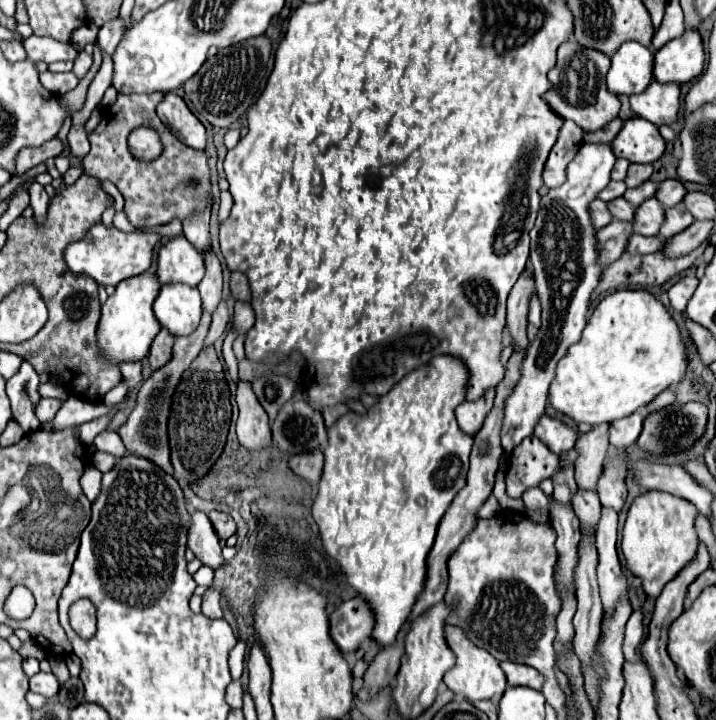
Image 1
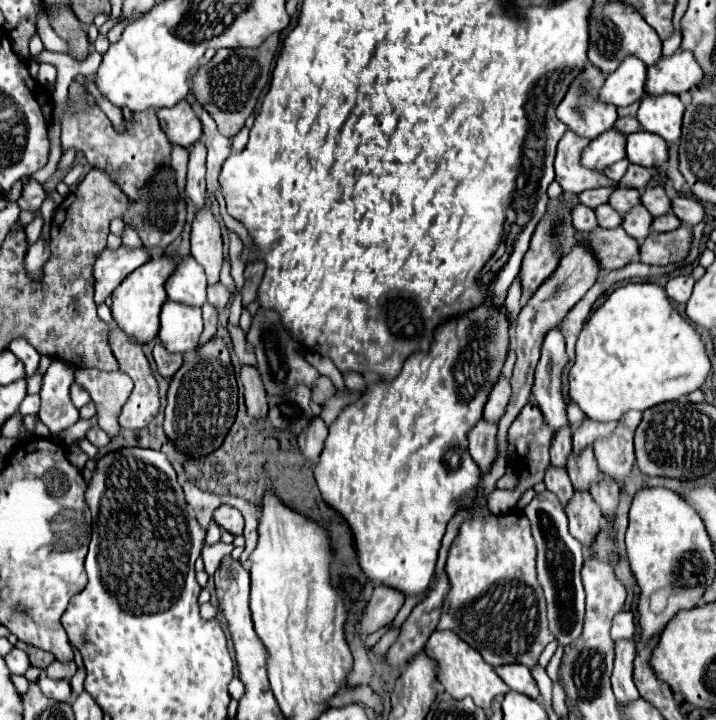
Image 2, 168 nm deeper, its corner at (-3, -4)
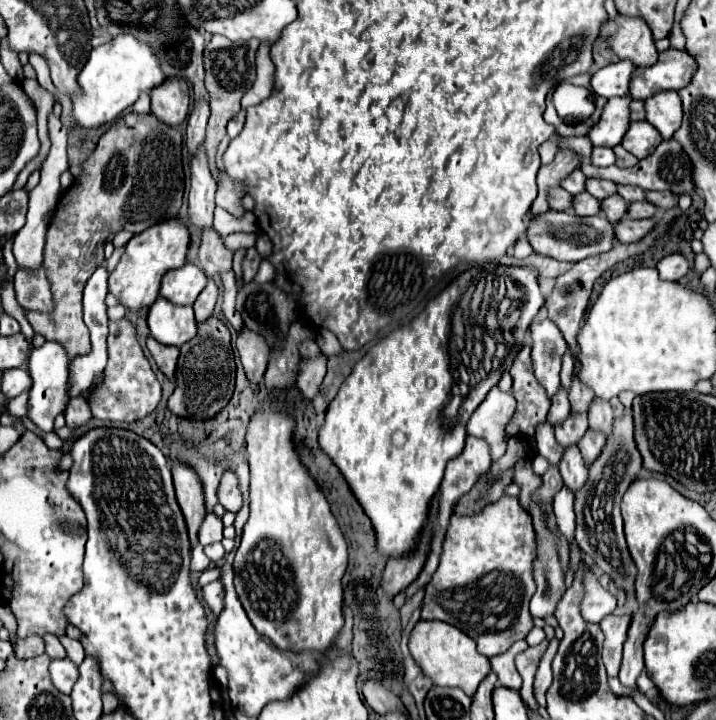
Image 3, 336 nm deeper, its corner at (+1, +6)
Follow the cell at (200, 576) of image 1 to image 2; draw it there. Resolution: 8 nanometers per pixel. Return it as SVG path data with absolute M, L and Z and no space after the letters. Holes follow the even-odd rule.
M221 540L212 546L205 544L201 552L201 557L204 562L204 571L207 572L209 576L213 576L215 570L219 568L223 557L226 554L231 554L233 549L233 544L225 544L225 542L221 542Z

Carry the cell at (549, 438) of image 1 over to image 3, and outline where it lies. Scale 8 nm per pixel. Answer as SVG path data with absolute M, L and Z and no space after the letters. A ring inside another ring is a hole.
M539 320L531 324L531 360L533 374L545 388L547 396L553 398L559 392L559 372L563 354L567 352L567 342L561 330L551 320Z

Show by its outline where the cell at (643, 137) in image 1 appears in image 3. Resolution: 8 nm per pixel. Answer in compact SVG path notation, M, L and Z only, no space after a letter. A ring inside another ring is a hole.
M641 120L641 122L631 122L629 124L629 130L623 136L621 146L641 160L641 158L649 156L661 142L663 142L661 134L649 122Z

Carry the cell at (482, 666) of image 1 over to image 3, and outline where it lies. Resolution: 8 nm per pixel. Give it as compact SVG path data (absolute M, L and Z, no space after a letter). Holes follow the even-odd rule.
M419 620L417 626L411 632L409 650L415 658L415 662L433 680L435 686L449 686L449 688L457 686L457 688L465 690L467 694L471 694L471 696L475 694L481 680L491 672L489 660L483 654L477 652L475 642L467 634L463 634L461 630L457 630L455 626L451 626L447 622Z

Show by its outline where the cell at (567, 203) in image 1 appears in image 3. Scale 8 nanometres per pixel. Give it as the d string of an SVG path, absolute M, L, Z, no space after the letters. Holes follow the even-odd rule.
M611 98L599 118L599 122L589 130L589 140L593 146L615 148L621 144L629 128L629 100L627 98Z

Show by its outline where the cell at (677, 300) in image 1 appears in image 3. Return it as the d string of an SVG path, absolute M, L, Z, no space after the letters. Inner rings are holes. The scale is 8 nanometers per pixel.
M671 254L657 264L657 270L659 270L659 278L667 282L679 282L689 272L689 264L681 254Z

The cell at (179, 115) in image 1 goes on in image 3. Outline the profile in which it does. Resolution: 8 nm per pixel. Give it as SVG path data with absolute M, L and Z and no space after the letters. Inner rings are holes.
M165 80L151 90L151 112L169 126L179 126L189 114L189 88L185 80Z

